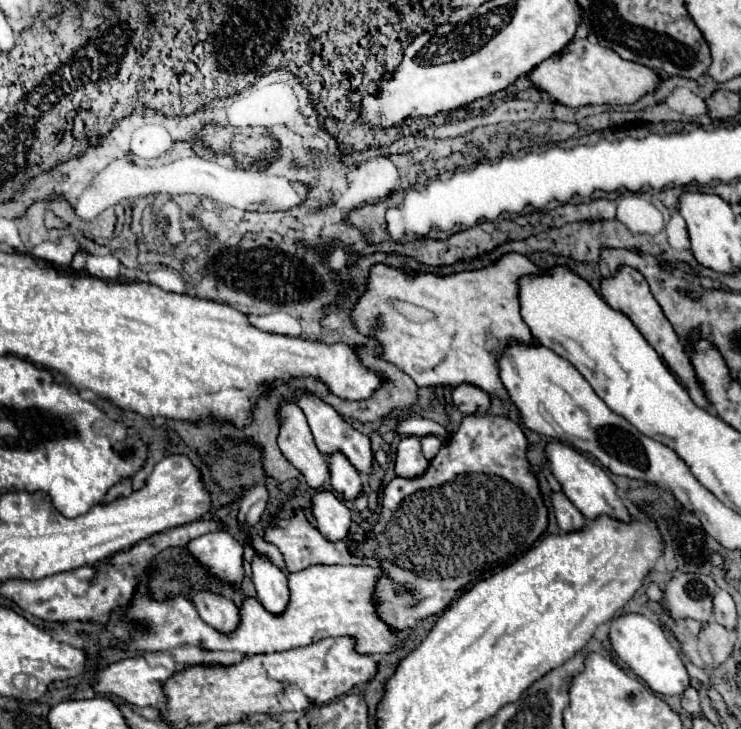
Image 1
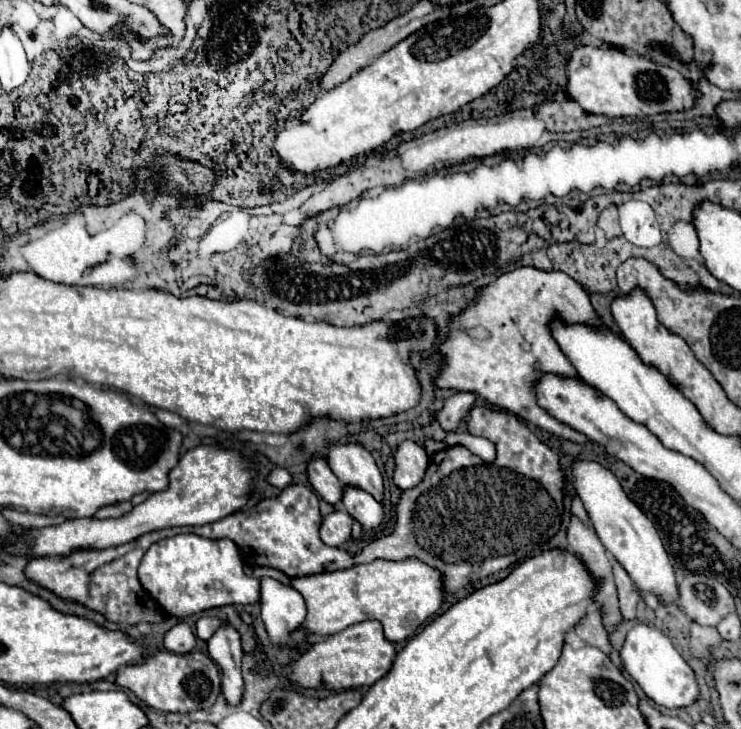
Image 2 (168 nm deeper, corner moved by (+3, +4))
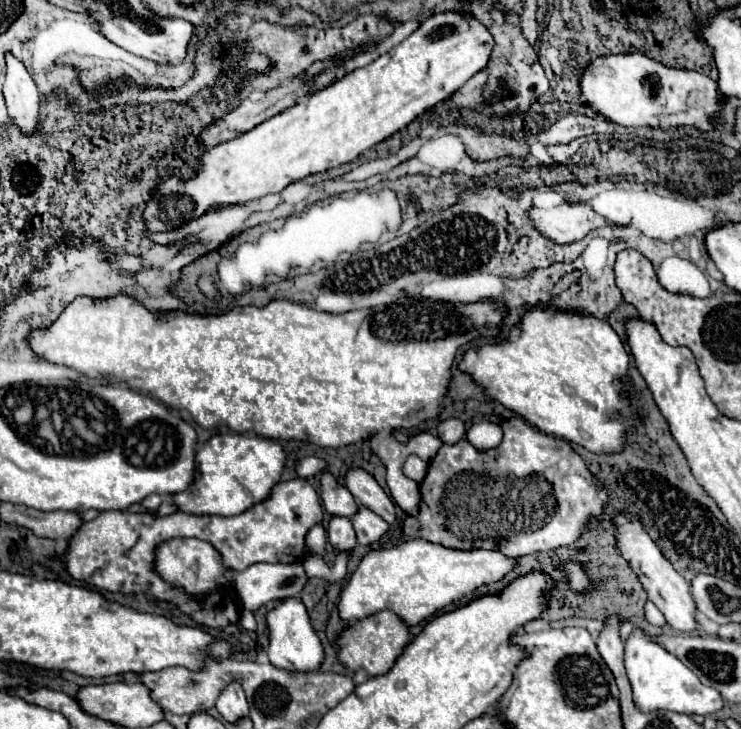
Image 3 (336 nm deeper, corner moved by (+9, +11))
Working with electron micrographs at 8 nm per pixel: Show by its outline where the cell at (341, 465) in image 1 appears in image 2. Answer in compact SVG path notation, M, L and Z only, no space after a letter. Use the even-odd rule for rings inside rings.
M344 486L344 494L342 494L342 504L346 508L346 512L356 518L362 528L376 528L382 522L382 506L380 502L370 496L368 492L364 492L362 488L356 486Z

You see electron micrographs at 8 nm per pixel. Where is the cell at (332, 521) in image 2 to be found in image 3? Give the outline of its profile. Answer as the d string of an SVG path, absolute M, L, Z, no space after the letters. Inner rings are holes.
M332 517L328 525L328 541L334 547L334 553L352 553L356 543L356 533L350 519L344 517Z

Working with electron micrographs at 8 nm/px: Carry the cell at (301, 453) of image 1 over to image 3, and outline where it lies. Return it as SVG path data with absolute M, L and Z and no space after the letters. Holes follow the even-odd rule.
M322 473L322 503L334 517L352 519L358 513L358 505L352 493L346 487L338 485L338 481L330 473Z

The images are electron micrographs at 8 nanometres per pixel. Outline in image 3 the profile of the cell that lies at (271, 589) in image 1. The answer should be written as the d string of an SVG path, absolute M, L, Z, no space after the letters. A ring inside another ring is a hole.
M284 599L278 607L268 613L268 627L270 627L270 645L268 645L268 659L274 667L290 671L290 673L314 673L324 663L324 647L320 637L316 635L306 607L296 599Z

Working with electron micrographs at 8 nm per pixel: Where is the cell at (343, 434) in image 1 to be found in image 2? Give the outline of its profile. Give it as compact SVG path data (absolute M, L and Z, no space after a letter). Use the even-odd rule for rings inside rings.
M336 442L328 450L328 466L346 486L356 486L370 492L378 502L382 500L382 474L372 454L362 444Z

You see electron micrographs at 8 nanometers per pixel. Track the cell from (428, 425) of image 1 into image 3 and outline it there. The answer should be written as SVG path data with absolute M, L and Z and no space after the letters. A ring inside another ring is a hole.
M484 421L484 423L470 427L466 433L466 439L472 441L472 445L476 445L478 449L492 449L502 441L502 435L504 433L502 433L502 427L498 423Z

